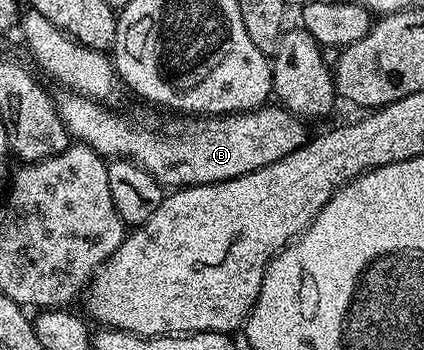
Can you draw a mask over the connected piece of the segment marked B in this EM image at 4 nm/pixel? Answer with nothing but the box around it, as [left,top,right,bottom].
[58,94,306,190]

